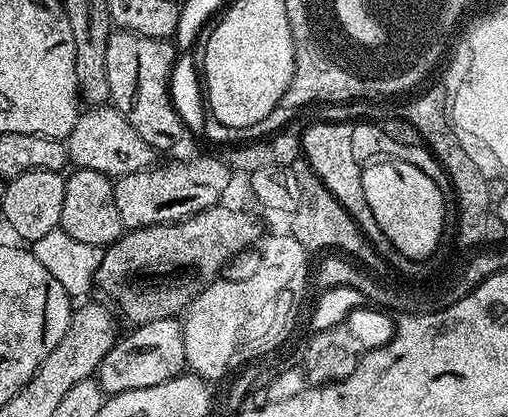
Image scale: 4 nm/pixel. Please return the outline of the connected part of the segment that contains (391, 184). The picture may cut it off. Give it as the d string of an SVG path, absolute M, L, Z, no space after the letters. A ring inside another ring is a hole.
M372 160L363 166L361 188L365 188L365 200L369 200L369 208L373 212L373 220L385 232L397 252L407 258L426 260L435 253L435 250L444 241L445 231L445 199L429 176L421 172L421 168L413 168L413 164L405 164L398 160Z

